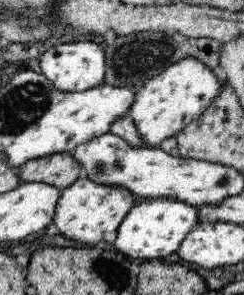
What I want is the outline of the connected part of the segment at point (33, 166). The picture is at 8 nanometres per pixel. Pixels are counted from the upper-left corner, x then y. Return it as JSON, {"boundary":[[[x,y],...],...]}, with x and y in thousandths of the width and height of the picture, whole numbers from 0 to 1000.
{"boundary":[[[230,522],[107,549],[66,573],[66,590],[90,620],[180,620],[258,641],[332,600],[328,573],[299,529]]]}

